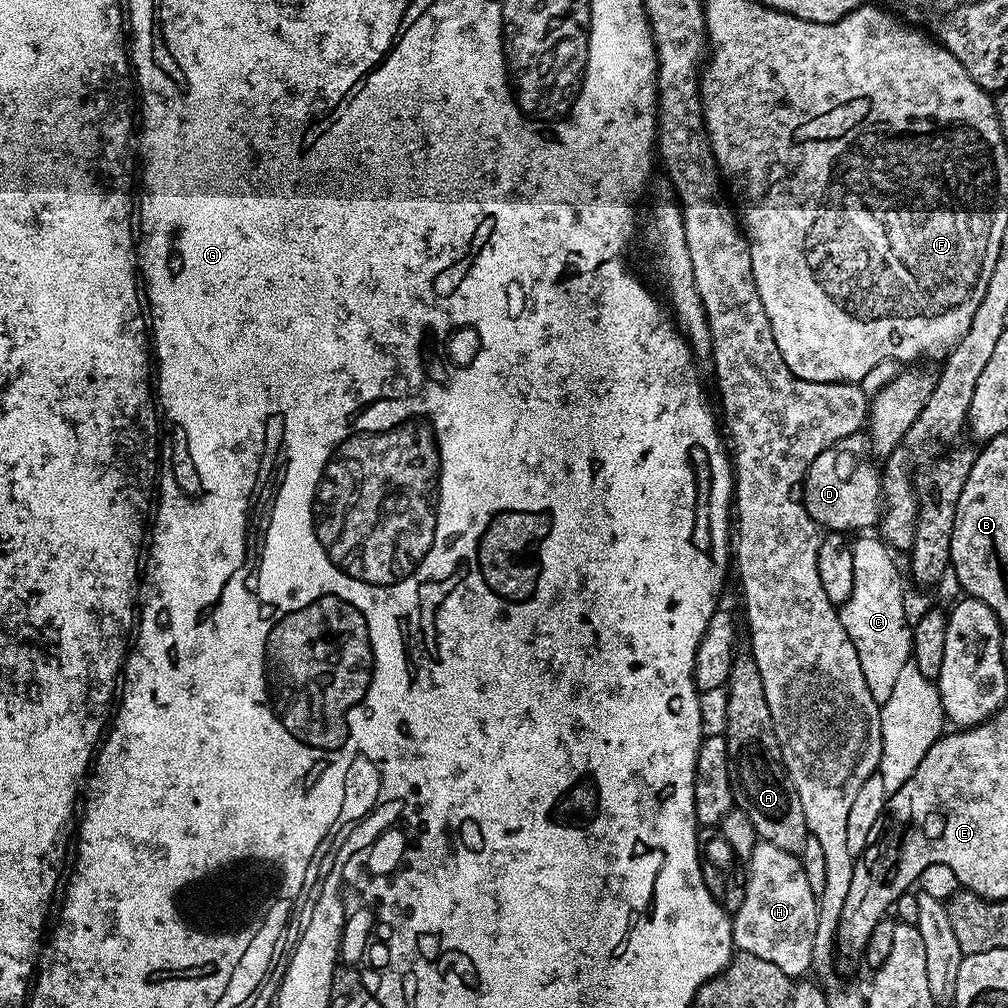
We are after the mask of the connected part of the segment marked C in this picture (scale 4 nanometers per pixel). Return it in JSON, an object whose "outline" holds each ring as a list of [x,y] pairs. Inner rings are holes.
{"outline":[[[860,534],[855,537],[857,540],[851,541],[854,554],[854,590],[848,601],[839,605],[838,611],[846,634],[850,634],[850,642],[854,642],[854,650],[858,650],[858,662],[862,662],[862,674],[866,674],[866,686],[870,686],[874,702],[882,705],[886,702],[886,698],[890,698],[902,666],[909,664],[912,659],[912,625],[904,613],[906,588],[905,585],[900,585],[900,568],[895,560],[897,557],[879,535],[868,535],[872,534]]]}

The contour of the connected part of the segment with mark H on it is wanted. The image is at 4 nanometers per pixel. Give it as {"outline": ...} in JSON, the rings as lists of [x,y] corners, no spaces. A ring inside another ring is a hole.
{"outline":[[[758,842],[754,846],[752,856],[746,862],[746,868],[748,880],[743,881],[742,906],[738,906],[738,910],[732,916],[733,945],[741,952],[754,954],[754,958],[774,962],[774,966],[778,966],[778,970],[782,970],[782,974],[790,978],[803,977],[807,973],[804,971],[812,968],[814,934],[818,926],[818,898],[814,890],[810,890],[810,882],[806,882],[806,870],[800,864],[799,855],[767,842]]]}

